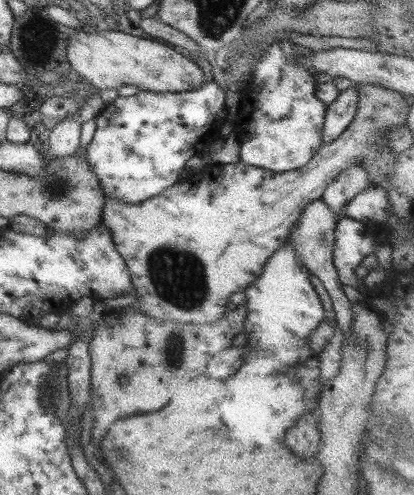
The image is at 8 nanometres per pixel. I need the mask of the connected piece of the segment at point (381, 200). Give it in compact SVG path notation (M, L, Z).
M368 185L365 190L356 194L344 208L344 216L361 224L381 224L387 222L392 214L388 194L383 187Z

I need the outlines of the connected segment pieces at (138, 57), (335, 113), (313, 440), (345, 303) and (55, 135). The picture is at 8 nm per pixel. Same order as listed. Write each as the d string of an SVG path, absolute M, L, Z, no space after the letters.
M103 27L92 34L80 31L69 36L65 60L71 71L97 90L134 86L145 92L178 93L197 90L209 78L203 67L167 45L123 32L108 31Z
M347 87L340 92L334 102L327 105L321 129L322 145L327 145L328 142L337 138L353 120L355 111L357 111L357 92L357 87Z
M313 412L302 414L297 426L285 432L283 442L291 450L291 454L301 458L311 458L313 454L317 454L321 446L317 421L318 417Z
M321 198L315 199L301 211L299 218L289 231L287 243L294 246L308 272L323 284L327 294L330 296L333 312L335 313L336 327L341 330L344 339L351 341L353 339L350 329L352 323L352 302L347 300L340 291L341 283L338 281L337 273L332 263L334 228L337 222L337 220L334 220L335 217L327 206L324 205Z
M77 114L57 122L49 130L46 150L55 158L71 156L79 146L80 125Z

